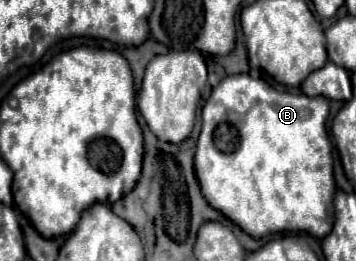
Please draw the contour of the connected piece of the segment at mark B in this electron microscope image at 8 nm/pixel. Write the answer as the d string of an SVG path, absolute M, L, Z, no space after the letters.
M235 74L223 78L221 84L213 88L201 116L203 128L195 152L195 176L199 178L203 196L215 210L225 214L251 238L282 232L309 232L323 238L331 232L336 185L331 158L333 146L327 134L327 98L281 92L265 80L255 80L249 74Z

